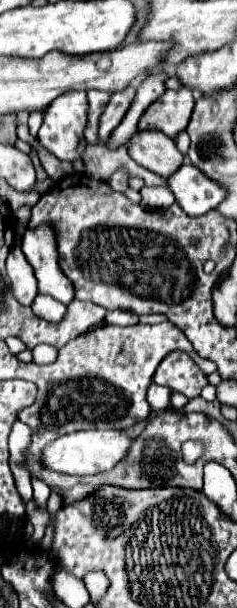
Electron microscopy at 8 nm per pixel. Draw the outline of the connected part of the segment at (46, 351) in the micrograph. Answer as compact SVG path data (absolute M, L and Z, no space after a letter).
M39 344L33 348L33 362L35 364L51 364L57 358L57 350L47 344Z

